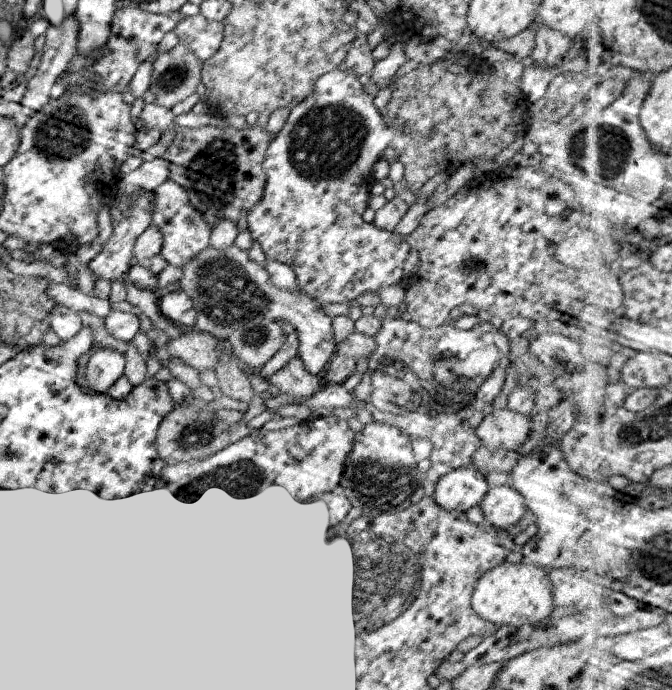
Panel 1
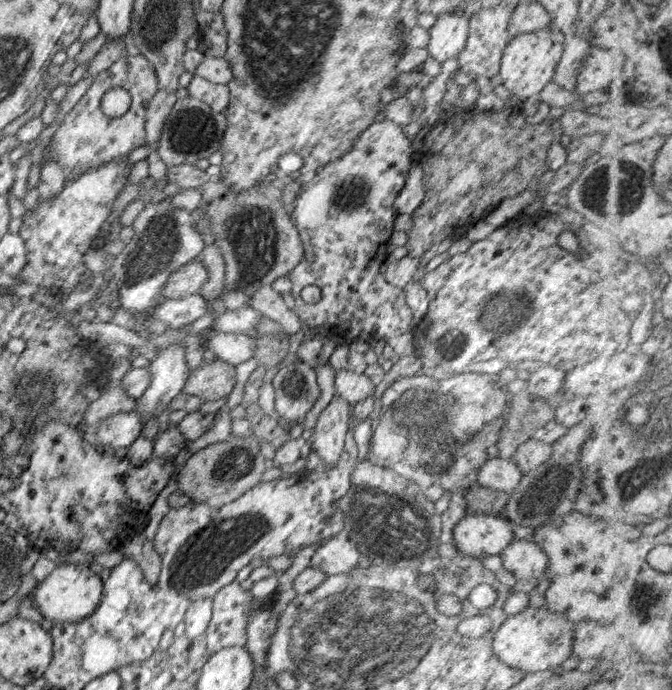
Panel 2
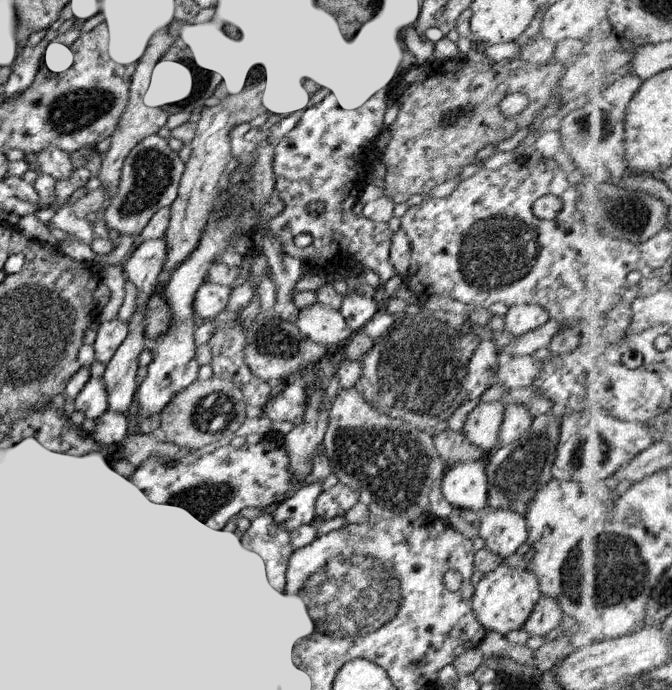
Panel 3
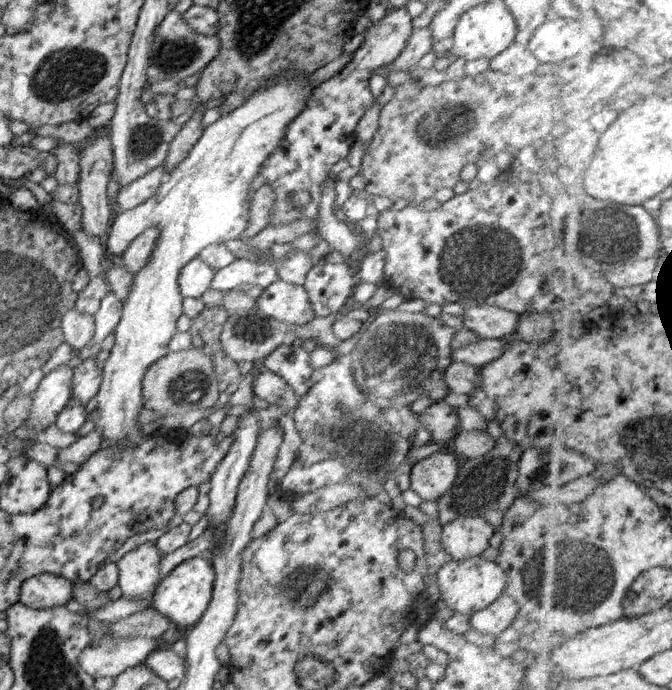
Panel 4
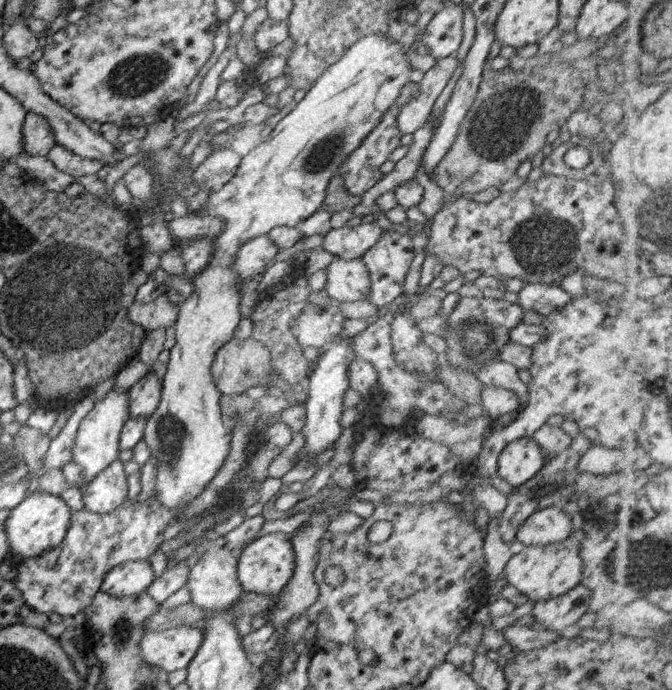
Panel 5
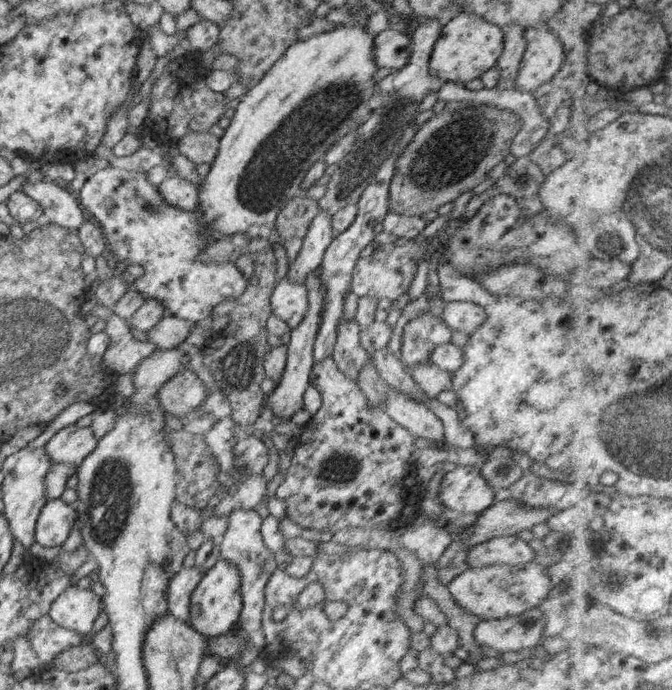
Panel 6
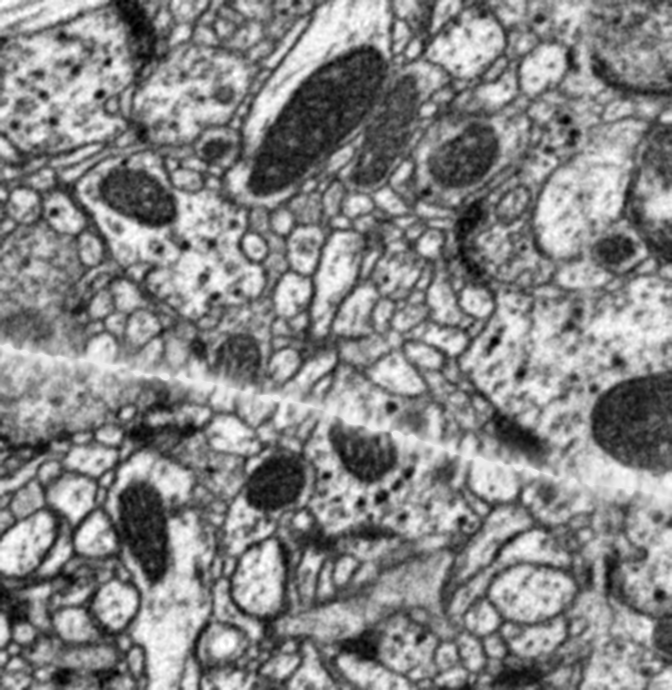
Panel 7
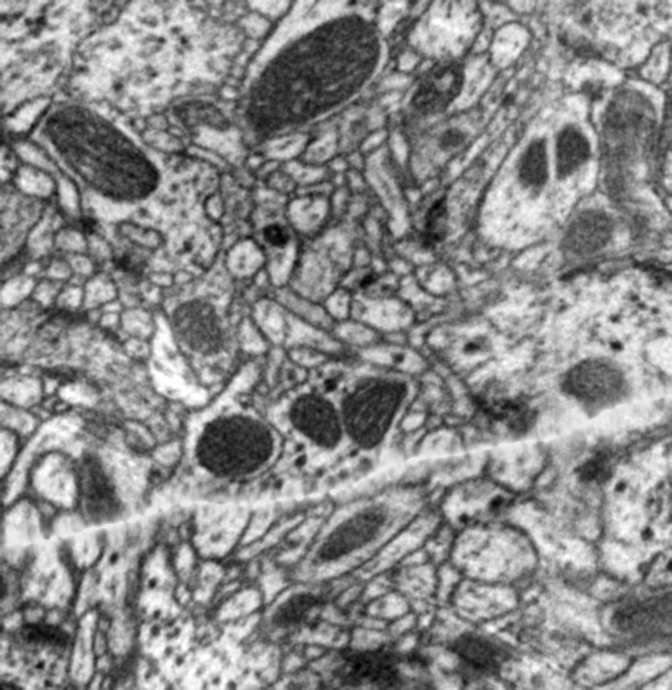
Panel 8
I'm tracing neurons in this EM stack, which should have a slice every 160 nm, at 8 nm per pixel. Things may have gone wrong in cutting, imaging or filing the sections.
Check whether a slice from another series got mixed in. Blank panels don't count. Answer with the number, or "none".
none

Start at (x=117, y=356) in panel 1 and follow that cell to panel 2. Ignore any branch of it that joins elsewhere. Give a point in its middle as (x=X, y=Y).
(x=119, y=430)

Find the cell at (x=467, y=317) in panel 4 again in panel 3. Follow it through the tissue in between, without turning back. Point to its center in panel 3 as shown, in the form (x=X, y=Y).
(x=520, y=320)

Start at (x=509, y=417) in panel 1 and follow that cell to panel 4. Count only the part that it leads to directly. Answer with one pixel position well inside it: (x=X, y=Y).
(x=441, y=420)

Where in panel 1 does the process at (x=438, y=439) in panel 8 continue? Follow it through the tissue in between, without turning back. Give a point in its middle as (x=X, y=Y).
(x=461, y=490)

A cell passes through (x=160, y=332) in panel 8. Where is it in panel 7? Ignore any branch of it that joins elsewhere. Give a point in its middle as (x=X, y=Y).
(x=226, y=433)

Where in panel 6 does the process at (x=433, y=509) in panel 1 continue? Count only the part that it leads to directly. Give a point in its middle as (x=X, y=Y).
(x=361, y=650)

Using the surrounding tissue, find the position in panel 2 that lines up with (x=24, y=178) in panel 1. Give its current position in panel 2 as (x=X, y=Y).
(x=28, y=232)

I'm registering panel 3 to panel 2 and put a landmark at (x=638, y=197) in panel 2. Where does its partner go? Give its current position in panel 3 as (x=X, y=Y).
(x=619, y=141)

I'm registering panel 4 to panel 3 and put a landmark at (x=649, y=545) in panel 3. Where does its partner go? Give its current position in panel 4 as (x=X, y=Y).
(x=610, y=551)

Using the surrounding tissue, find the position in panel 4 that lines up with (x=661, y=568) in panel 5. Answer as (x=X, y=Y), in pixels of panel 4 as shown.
(x=588, y=587)

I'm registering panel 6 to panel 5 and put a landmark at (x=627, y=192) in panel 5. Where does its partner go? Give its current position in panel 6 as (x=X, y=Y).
(x=578, y=208)

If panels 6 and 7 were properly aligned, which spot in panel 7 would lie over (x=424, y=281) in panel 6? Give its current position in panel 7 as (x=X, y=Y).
(x=445, y=276)

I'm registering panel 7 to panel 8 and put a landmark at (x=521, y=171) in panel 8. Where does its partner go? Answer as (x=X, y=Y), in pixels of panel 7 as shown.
(x=553, y=192)

